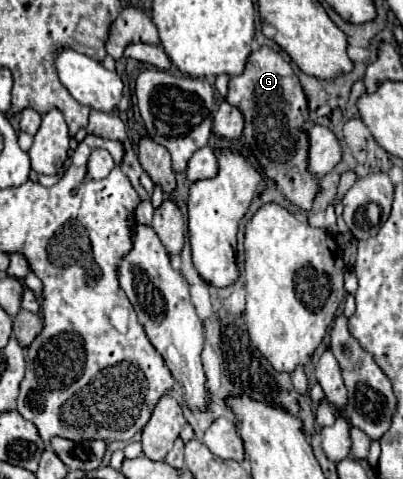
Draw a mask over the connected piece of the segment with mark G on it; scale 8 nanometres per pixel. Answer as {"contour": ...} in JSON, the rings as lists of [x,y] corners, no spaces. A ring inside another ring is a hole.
{"contour":[[[259,47],[249,55],[245,71],[229,79],[227,101],[239,107],[245,117],[241,143],[257,157],[279,191],[297,207],[309,211],[317,181],[307,171],[307,133],[301,131],[307,121],[307,99],[291,65],[271,47]]]}

